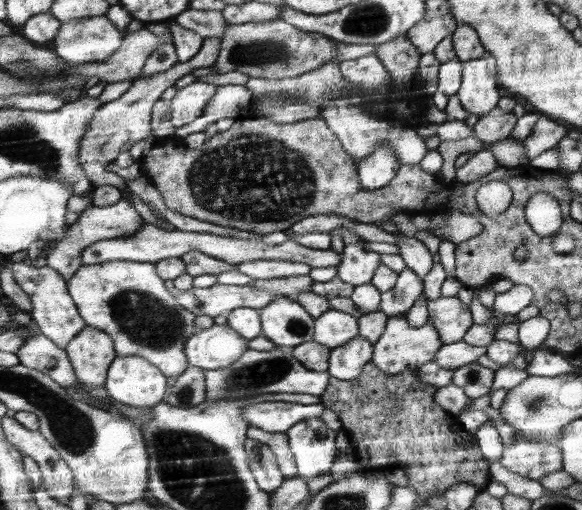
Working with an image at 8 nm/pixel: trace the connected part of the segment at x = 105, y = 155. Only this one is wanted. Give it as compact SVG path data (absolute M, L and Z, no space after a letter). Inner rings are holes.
M205 37L201 49L189 61L179 62L167 71L153 75L144 76L133 81L132 88L128 90L119 100L111 101L96 113L89 124L89 131L81 136L79 158L88 179L95 186L113 185L121 190L122 198L131 201L131 191L127 188L125 180L117 173L109 171L106 167L110 161L114 161L121 152L128 152L133 143L145 137L154 137L152 129L152 109L161 99L161 95L169 87L175 86L177 80L190 75L197 68L209 68L217 62L222 46L221 37Z

